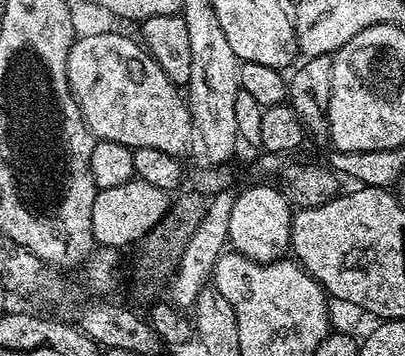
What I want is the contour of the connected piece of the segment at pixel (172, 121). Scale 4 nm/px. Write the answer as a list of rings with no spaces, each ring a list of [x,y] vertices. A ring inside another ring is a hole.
[[[94,31],[86,37],[78,36],[74,40],[67,59],[67,79],[77,106],[81,109],[90,133],[97,139],[123,143],[132,150],[155,147],[155,151],[181,155],[181,152],[195,141],[193,119],[186,98],[182,90],[174,85],[171,79],[167,79],[167,75],[163,75],[159,63],[155,63],[151,54],[134,41],[124,37],[121,31]]]

